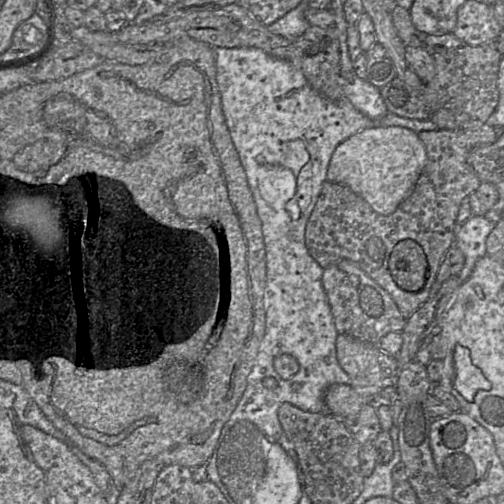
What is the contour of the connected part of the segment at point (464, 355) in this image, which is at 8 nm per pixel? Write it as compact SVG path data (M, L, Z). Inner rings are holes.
M456 345L453 350L455 379L453 388L461 393L461 396L469 401L474 399L477 392L472 390L475 383L479 382L478 389L488 390L490 383L486 380L482 371L472 364L469 350L461 345Z

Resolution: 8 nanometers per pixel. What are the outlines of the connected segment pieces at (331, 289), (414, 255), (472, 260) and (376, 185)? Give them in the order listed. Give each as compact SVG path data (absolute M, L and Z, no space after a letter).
M343 259L326 267L322 274L322 285L338 334L346 334L355 339L378 345L380 339L387 333L403 331L407 319L401 314L392 297L355 262Z
M406 239L392 250L388 269L394 282L403 290L418 292L425 284L427 259L420 245Z
M471 216L463 224L457 226L454 246L465 256L464 267L456 275L459 286L470 277L476 262L487 255L486 239L495 225L484 216Z
M400 126L373 127L352 135L336 147L327 181L347 187L376 213L390 215L412 194L426 163L426 148L417 133Z

